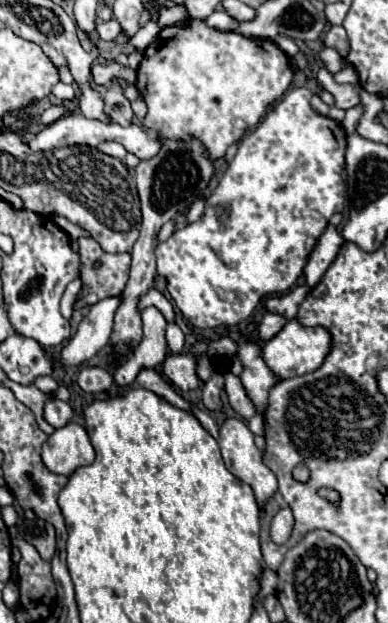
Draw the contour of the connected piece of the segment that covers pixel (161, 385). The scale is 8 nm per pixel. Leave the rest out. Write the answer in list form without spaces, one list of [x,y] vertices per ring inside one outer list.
[[[143,367],[143,369],[139,371],[139,375],[137,375],[135,381],[137,381],[137,385],[141,385],[143,389],[153,391],[155,395],[159,395],[163,401],[171,403],[173,407],[191,413],[191,405],[189,405],[189,403],[187,403],[187,401],[173,389],[173,385],[171,385],[169,381],[165,381],[165,379],[161,377],[161,373],[157,373],[155,369],[147,369],[147,367]]]

